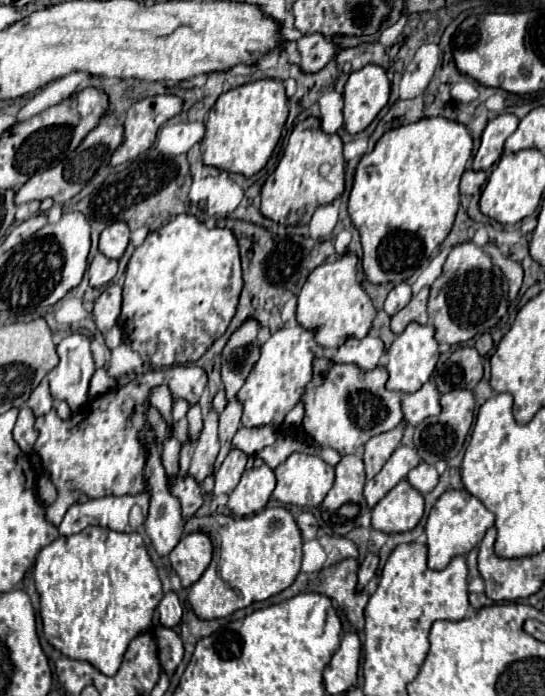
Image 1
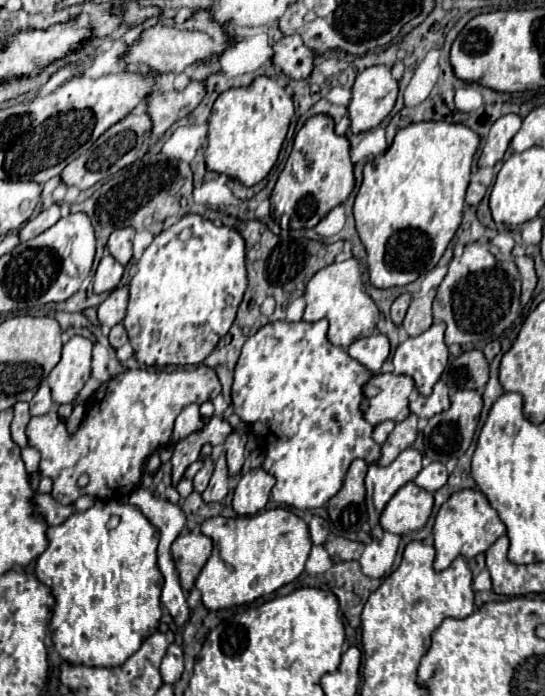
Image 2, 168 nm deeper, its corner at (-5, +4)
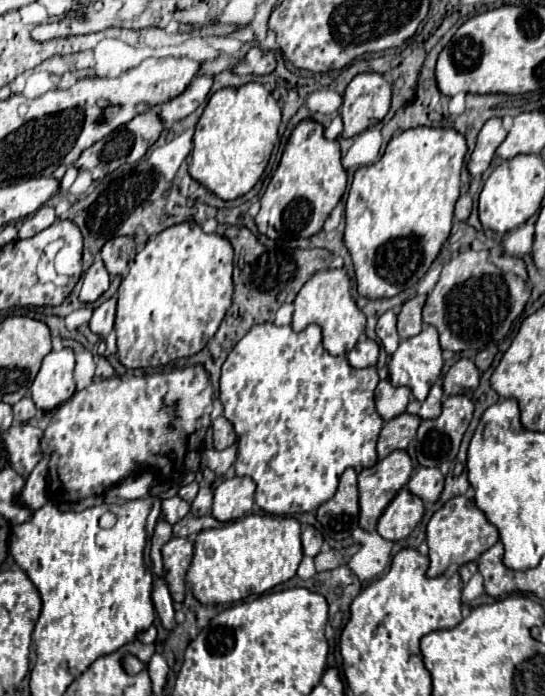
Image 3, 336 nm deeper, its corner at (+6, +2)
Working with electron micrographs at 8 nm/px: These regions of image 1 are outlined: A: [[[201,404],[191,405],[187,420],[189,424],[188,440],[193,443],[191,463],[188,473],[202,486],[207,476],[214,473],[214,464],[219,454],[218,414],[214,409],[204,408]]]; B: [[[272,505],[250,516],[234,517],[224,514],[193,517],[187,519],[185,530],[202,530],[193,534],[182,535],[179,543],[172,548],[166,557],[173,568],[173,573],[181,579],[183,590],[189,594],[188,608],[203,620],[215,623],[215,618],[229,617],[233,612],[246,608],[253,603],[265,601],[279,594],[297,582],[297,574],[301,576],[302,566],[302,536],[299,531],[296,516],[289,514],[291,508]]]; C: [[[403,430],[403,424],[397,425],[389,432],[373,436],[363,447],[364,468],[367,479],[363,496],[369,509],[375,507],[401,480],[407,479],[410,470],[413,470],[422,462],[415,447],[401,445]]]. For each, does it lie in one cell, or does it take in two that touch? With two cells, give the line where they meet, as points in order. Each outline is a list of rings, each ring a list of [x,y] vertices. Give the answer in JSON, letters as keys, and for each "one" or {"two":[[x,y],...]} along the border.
{"A":{"two":[[204,412],[202,429],[199,437],[193,444]]},"B":{"two":[[203,530],[211,542],[211,559],[200,576],[185,590]]},"C":{"two":[[400,445],[392,452],[375,475],[367,480]]}}

